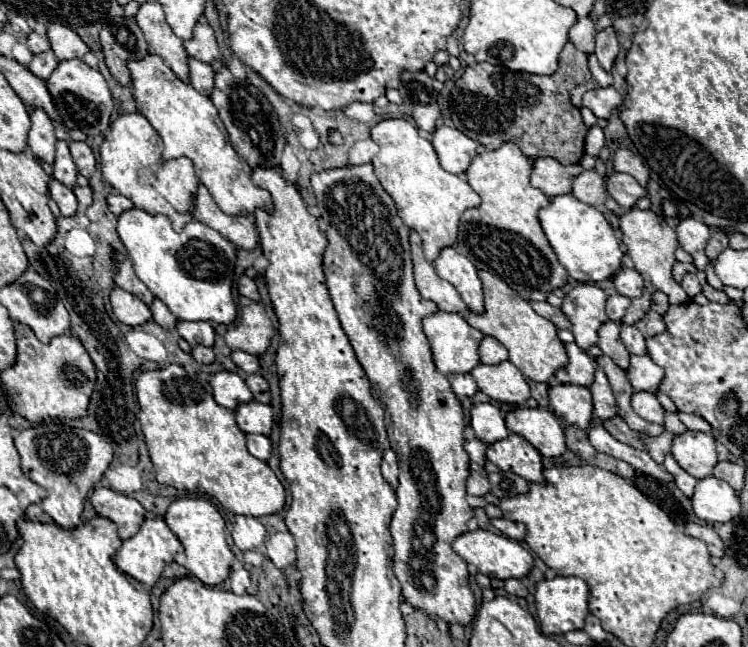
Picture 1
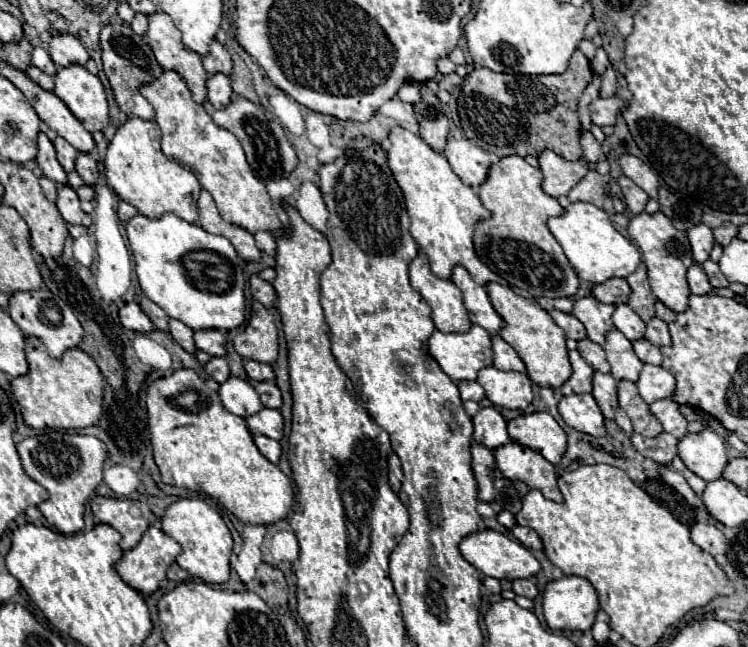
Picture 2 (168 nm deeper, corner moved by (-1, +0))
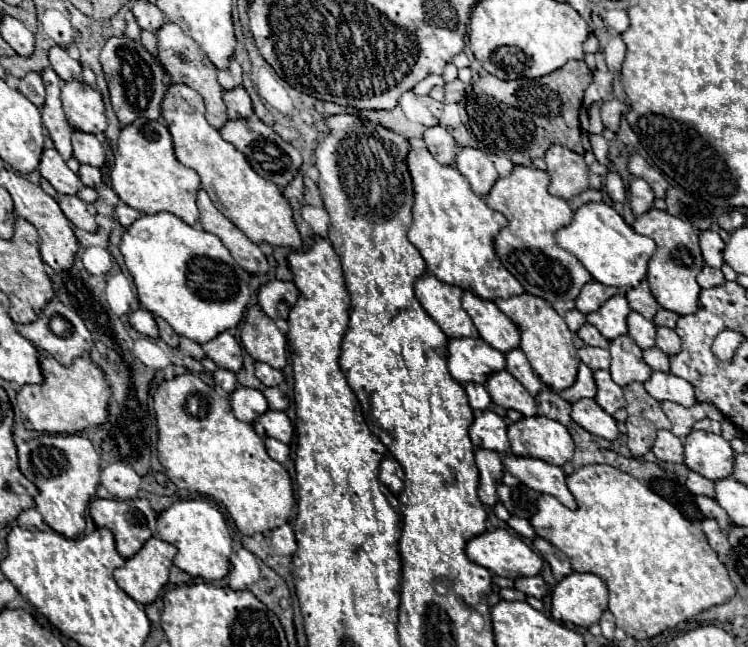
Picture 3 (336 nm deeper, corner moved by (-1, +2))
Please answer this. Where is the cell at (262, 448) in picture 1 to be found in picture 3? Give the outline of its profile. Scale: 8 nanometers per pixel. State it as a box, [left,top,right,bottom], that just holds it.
[265,439,289,463]

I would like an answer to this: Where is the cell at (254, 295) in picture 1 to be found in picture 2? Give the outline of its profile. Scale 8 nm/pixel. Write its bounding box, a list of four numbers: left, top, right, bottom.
[249,275,275,309]

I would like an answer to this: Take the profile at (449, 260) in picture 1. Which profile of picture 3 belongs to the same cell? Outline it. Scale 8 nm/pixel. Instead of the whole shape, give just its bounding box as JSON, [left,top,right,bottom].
[463,291,519,353]

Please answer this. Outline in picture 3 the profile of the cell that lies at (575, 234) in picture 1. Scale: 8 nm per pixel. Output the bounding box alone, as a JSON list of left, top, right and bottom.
[555,203,655,289]

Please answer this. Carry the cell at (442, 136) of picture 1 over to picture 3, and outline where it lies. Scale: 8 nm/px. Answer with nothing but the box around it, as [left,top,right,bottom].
[455,147,499,197]

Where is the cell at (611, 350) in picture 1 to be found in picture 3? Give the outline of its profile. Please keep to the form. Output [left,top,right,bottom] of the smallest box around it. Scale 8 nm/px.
[609,335,653,387]

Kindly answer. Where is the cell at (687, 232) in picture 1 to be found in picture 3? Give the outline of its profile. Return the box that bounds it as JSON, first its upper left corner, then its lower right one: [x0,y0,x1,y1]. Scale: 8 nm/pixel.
[699,229,725,267]

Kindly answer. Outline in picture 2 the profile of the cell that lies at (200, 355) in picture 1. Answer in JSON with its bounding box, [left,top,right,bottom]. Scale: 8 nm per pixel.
[203,357,229,383]

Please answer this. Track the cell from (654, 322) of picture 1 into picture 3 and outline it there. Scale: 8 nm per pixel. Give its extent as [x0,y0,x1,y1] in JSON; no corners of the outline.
[657,327,681,355]

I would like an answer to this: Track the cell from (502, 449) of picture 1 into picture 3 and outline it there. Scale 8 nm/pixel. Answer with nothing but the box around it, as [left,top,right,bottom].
[503,455,577,509]

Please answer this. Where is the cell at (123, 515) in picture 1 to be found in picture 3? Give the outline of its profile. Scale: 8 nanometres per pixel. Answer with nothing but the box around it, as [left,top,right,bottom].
[89,499,157,559]

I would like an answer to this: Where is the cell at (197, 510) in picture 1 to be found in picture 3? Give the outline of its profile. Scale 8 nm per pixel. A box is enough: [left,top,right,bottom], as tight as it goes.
[157,499,231,581]

